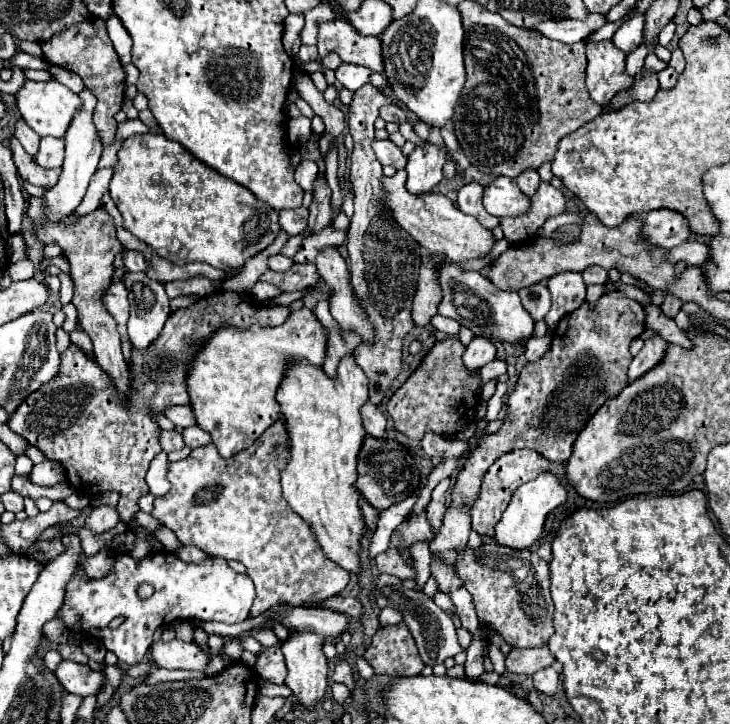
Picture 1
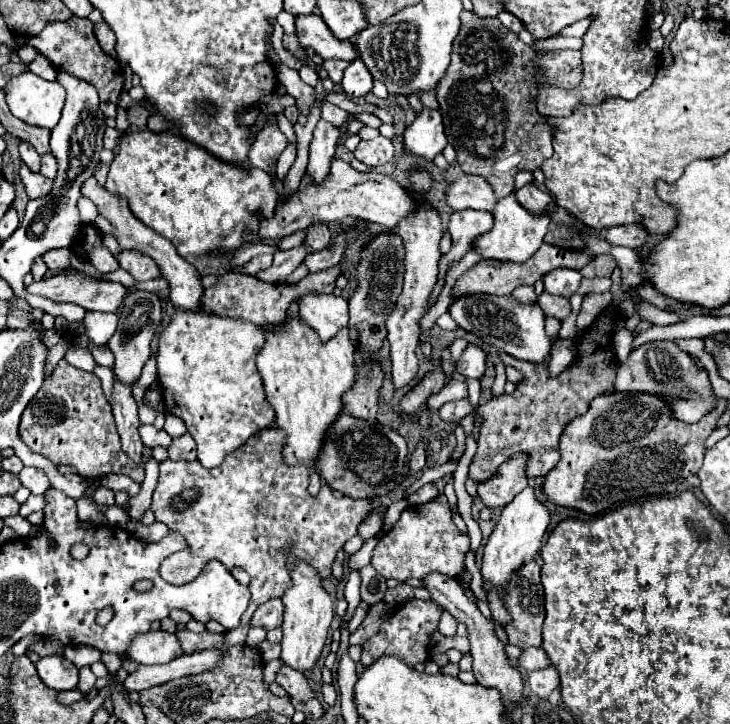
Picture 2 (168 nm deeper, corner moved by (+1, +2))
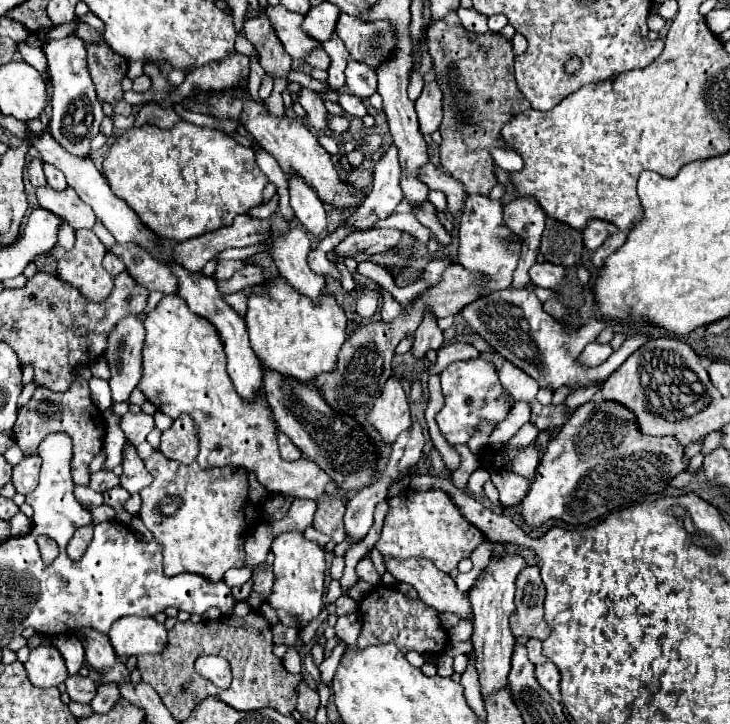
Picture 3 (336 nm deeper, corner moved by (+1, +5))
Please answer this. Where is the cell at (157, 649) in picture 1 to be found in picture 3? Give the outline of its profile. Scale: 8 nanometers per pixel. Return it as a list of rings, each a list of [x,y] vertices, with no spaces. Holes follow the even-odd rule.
[[[153,617],[117,619],[109,629],[109,641],[117,657],[161,653],[167,645],[167,629]]]

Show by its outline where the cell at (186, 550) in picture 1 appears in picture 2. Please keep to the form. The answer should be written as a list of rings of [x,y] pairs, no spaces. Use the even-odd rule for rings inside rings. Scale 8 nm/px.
[[[133,520],[127,524],[127,530],[129,530],[135,538],[141,538],[143,542],[161,542],[161,540],[171,532],[169,526],[159,524],[159,522],[155,522],[153,526],[143,526],[143,524],[133,522]]]

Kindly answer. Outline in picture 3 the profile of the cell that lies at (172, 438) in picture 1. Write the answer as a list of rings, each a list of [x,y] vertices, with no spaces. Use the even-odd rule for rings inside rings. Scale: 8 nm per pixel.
[[[125,413],[119,421],[121,431],[125,433],[127,441],[133,445],[139,445],[145,441],[145,437],[151,433],[151,429],[155,427],[153,417],[145,415],[145,413]]]

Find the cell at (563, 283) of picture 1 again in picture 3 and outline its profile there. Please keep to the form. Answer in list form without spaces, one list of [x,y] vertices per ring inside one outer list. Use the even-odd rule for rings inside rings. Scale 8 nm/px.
[[[535,263],[529,271],[529,277],[535,287],[551,289],[565,279],[565,267],[555,267],[553,263]]]

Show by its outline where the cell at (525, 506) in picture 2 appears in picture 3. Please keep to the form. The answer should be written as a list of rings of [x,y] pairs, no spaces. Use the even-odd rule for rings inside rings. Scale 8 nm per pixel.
[[[505,553],[499,559],[493,559],[485,575],[477,581],[477,585],[469,591],[469,601],[473,607],[473,653],[475,653],[475,669],[479,673],[479,683],[481,683],[481,697],[493,695],[499,689],[507,687],[507,675],[511,667],[511,653],[515,647],[515,639],[509,627],[509,617],[515,611],[513,603],[513,593],[515,593],[515,581],[519,571],[525,567],[523,557],[517,553]]]

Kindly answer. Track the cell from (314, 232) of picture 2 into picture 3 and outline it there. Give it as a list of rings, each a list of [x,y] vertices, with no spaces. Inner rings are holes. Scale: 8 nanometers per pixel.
[[[291,173],[287,177],[287,185],[289,185],[289,203],[295,211],[295,217],[311,235],[319,237],[327,225],[327,213],[321,199],[317,199],[317,193],[311,187],[307,187],[297,173]]]

